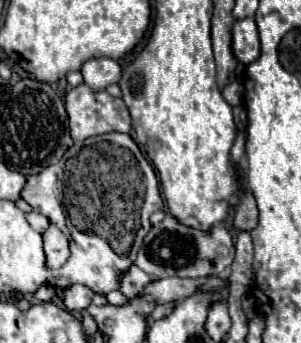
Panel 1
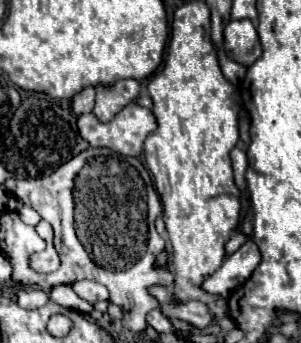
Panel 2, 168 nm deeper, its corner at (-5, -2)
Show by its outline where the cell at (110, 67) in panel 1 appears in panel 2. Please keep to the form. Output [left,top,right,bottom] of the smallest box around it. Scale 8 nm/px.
[94,80,140,122]

